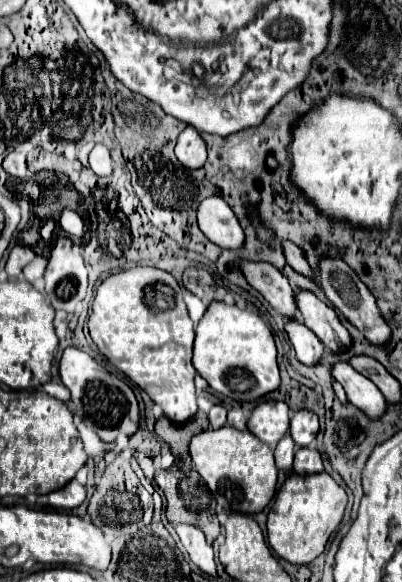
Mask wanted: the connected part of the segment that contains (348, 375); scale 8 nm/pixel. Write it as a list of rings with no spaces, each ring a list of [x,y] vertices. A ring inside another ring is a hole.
[[[336,362],[332,366],[332,378],[344,386],[348,400],[356,408],[366,412],[368,416],[382,416],[382,412],[386,408],[386,398],[368,378],[364,378],[360,372],[356,372],[350,364]]]

